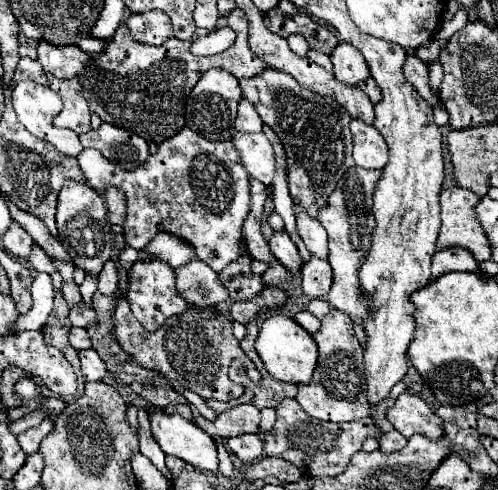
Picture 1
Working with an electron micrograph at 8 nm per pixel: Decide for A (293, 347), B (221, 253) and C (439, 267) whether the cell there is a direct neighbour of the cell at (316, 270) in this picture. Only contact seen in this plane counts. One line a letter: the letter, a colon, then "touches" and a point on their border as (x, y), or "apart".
A: apart
B: apart
C: apart

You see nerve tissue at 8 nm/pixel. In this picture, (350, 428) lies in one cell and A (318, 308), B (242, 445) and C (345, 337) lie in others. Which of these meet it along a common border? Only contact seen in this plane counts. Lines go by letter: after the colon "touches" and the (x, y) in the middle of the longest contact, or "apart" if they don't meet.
A: apart
B: touches (262, 445)
C: touches (326, 420)

